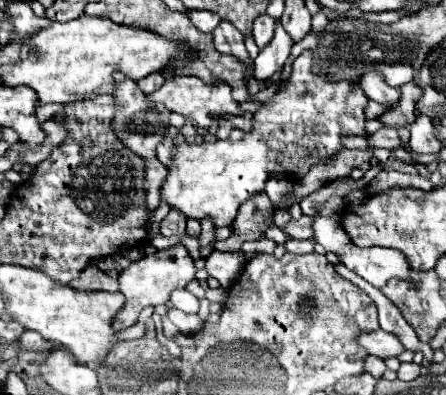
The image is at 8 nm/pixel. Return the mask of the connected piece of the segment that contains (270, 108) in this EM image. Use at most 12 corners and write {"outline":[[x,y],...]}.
{"outline":[[310,51],[250,133],[172,147],[160,197],[232,225],[362,135],[368,97],[310,73]]}

